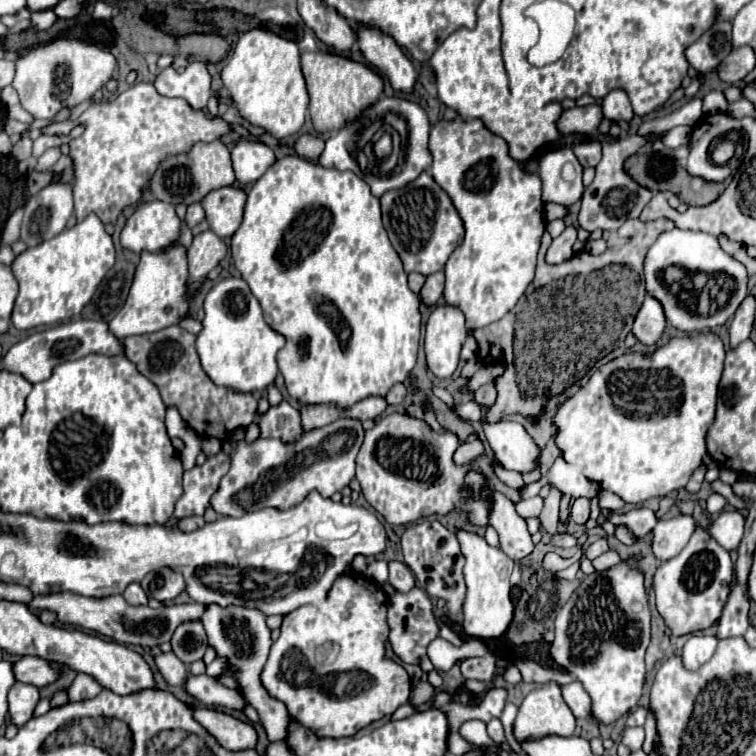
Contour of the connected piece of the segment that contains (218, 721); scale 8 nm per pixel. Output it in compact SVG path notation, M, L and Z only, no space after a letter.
M193 709L195 719L225 747L231 751L255 749L257 731L251 723L243 723L227 713L215 709Z

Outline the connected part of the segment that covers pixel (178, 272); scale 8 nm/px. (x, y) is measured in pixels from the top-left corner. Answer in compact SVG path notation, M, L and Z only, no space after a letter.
M175 245L167 253L141 253L141 261L137 265L129 297L123 309L109 321L109 331L123 341L129 335L153 333L177 325L179 319L187 315L191 303L191 297L187 297L185 283L187 283L187 251L181 245Z

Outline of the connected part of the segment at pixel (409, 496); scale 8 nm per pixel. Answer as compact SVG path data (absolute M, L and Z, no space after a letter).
M401 413L381 417L377 425L365 433L363 447L357 455L357 481L361 485L361 493L391 525L409 525L427 515L465 513L471 525L487 527L493 493L491 481L485 479L479 489L479 497L473 499L471 489L465 483L465 475L469 471L481 473L481 469L475 461L455 465L453 453L459 445L461 439L455 433L437 433L423 419Z

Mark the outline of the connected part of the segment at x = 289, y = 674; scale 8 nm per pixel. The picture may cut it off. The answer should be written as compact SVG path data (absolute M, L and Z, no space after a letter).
M363 575L343 577L335 581L323 607L303 605L295 609L295 613L283 617L281 635L271 645L269 659L261 671L261 685L271 697L283 701L291 717L317 737L351 737L369 723L389 717L399 705L409 701L411 677L399 661L387 655L387 635L387 595L381 585Z

